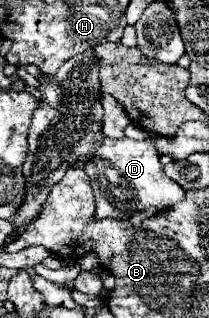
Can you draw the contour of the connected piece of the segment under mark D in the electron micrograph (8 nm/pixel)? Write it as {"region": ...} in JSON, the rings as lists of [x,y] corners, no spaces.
{"region":[[[106,137],[84,165],[84,171],[90,177],[96,197],[96,219],[130,219],[134,211],[144,211],[152,205],[158,213],[166,213],[186,195],[186,191],[164,173],[164,165],[160,163],[158,151],[150,139],[134,141],[128,137]]]}

